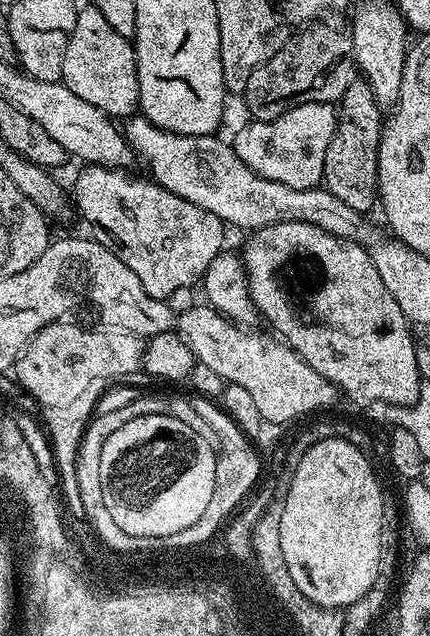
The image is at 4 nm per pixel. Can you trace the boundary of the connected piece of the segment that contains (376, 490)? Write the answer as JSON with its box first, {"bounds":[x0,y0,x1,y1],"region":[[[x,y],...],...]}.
{"bounds":[280,439,382,609],"region":[[[344,439],[322,440],[308,448],[294,463],[294,476],[284,491],[280,517],[280,549],[284,553],[284,565],[288,565],[292,581],[296,581],[296,589],[320,607],[345,609],[352,605],[368,593],[382,571],[382,487],[374,476],[373,465],[366,460],[366,453]]]}

